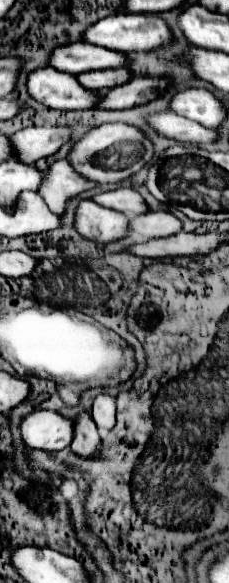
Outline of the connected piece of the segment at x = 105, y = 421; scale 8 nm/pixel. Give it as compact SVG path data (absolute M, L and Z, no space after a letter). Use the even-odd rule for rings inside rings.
M108 394L98 395L93 402L93 420L97 428L111 430L116 423L116 398Z

